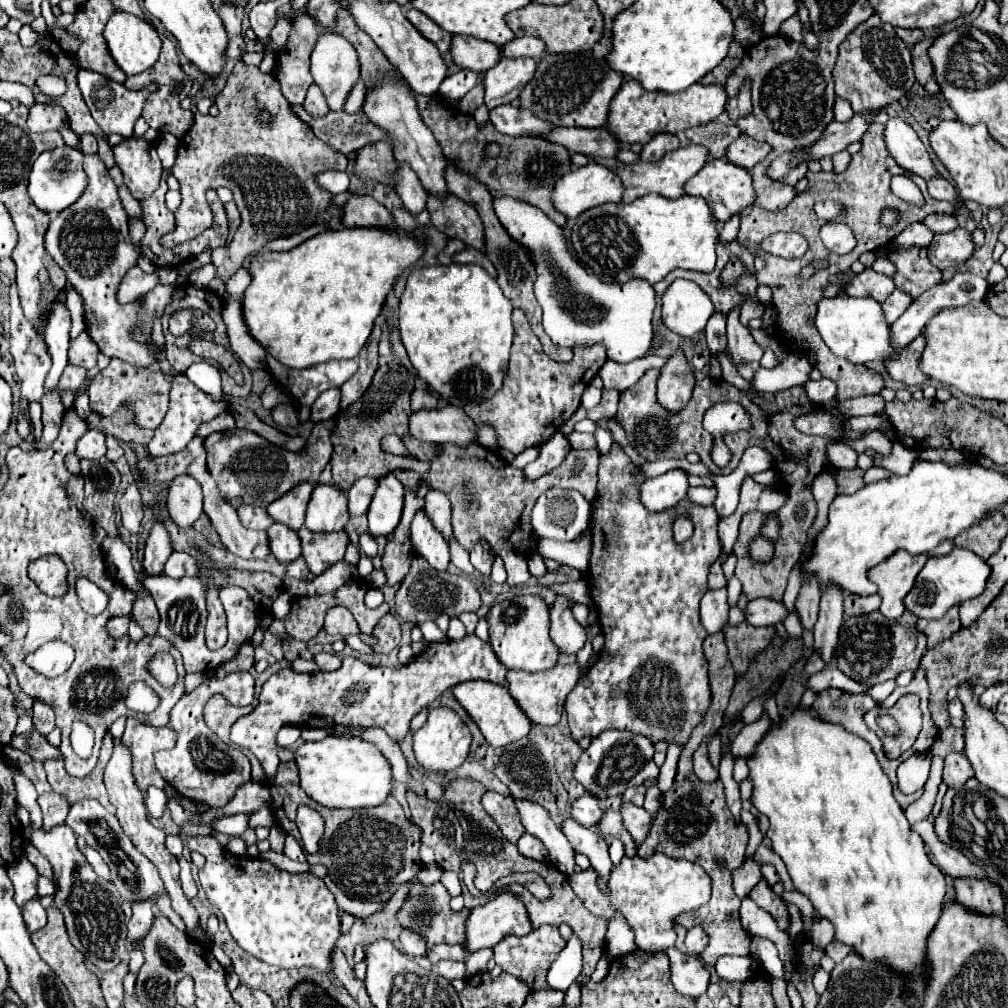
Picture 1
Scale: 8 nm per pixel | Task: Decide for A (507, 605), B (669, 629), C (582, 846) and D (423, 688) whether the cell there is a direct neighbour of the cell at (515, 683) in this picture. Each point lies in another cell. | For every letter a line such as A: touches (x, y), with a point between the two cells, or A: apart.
A: touches (532, 671)
B: touches (571, 690)
C: apart
D: touches (507, 678)

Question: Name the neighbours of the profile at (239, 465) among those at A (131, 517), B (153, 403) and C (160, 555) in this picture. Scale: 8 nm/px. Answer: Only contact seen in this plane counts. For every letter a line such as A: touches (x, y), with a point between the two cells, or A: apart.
A: apart
B: apart
C: apart

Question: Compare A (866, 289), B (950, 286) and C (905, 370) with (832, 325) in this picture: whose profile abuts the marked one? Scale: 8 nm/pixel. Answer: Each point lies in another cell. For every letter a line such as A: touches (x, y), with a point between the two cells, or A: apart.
A: touches (864, 296)
B: touches (891, 338)
C: touches (895, 356)

